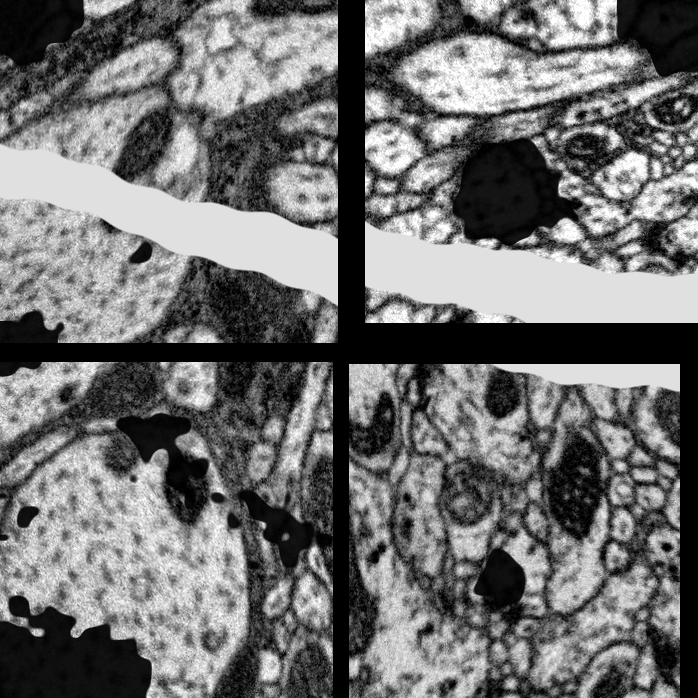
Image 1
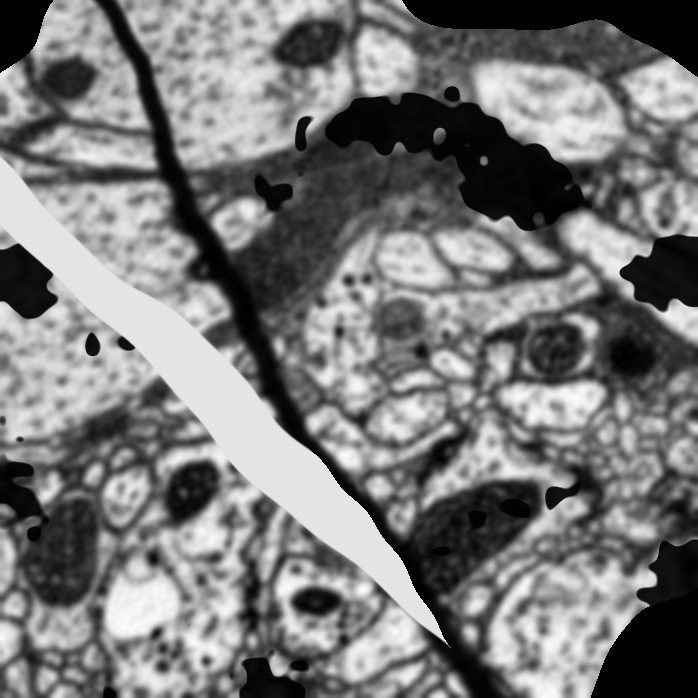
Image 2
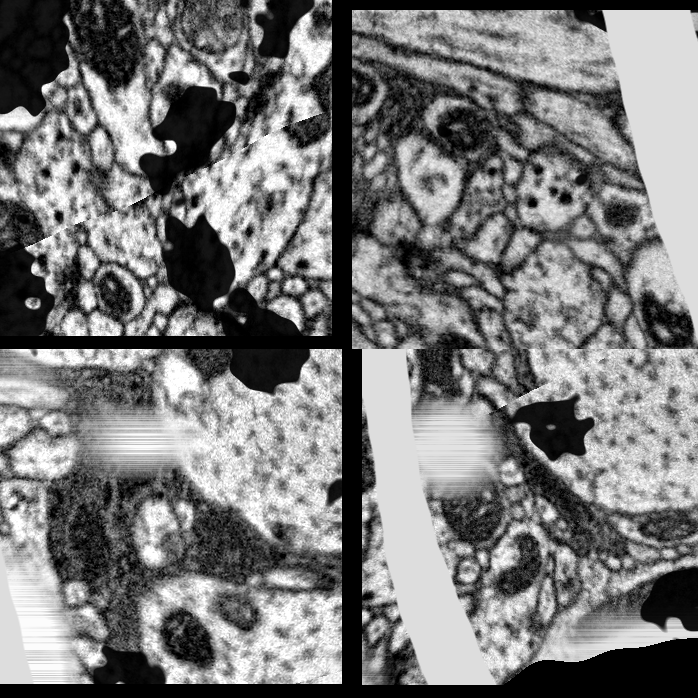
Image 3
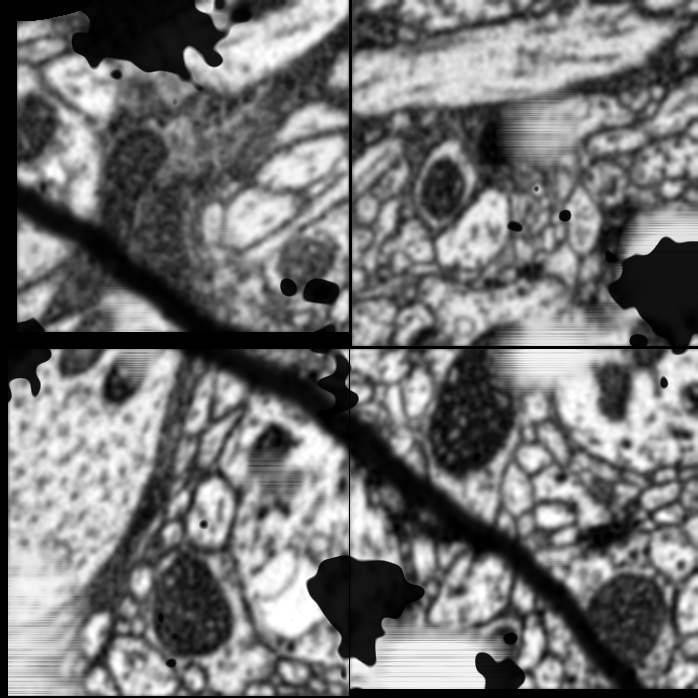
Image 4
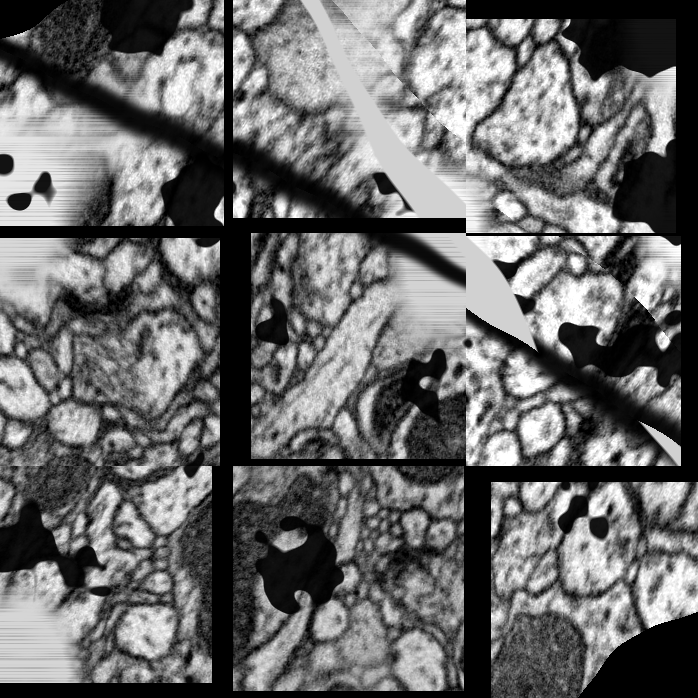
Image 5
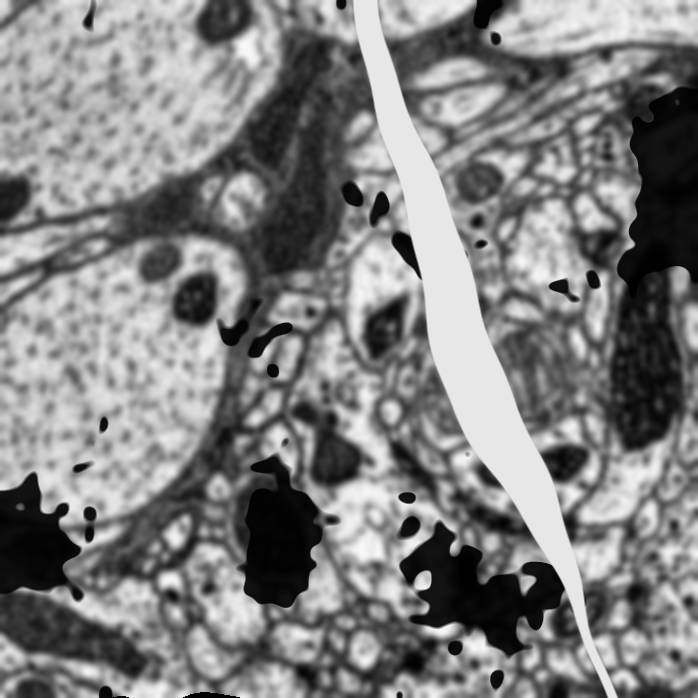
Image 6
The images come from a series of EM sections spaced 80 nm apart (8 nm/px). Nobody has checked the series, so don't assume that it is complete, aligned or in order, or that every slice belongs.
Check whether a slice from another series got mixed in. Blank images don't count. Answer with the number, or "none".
5

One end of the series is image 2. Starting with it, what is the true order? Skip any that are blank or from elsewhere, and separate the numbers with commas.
2, 4, 6, 3, 1

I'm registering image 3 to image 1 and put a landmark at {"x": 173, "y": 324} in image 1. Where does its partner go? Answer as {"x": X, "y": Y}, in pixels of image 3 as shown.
{"x": 189, "y": 498}

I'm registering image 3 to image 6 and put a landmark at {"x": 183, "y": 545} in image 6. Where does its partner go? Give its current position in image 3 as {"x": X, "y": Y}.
{"x": 547, "y": 524}

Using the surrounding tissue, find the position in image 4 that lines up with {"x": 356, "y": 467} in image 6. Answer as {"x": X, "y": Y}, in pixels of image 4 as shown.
{"x": 300, "y": 491}

